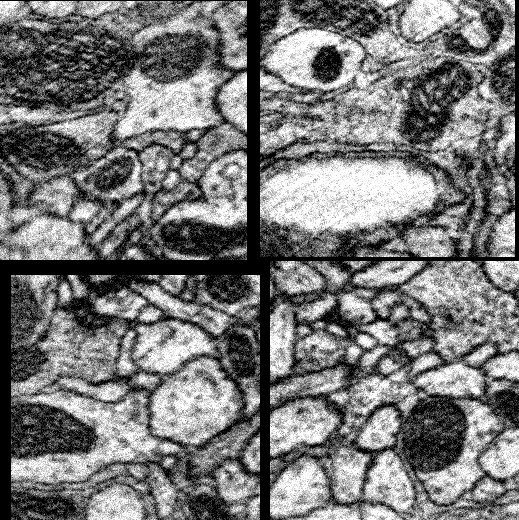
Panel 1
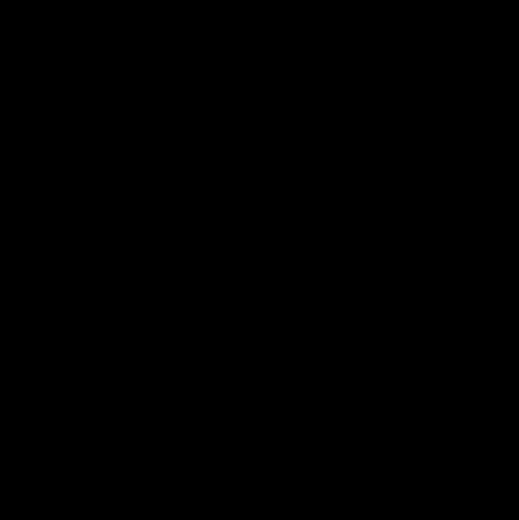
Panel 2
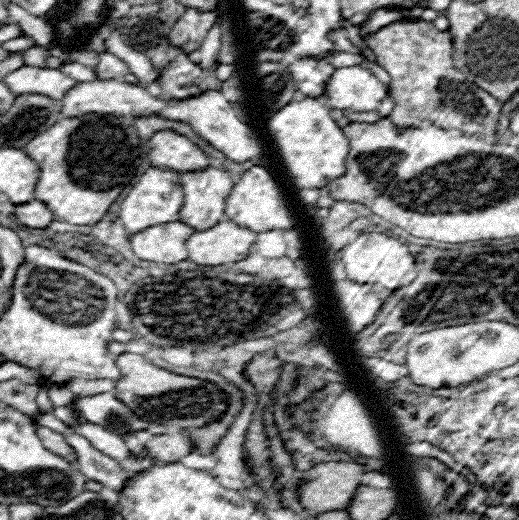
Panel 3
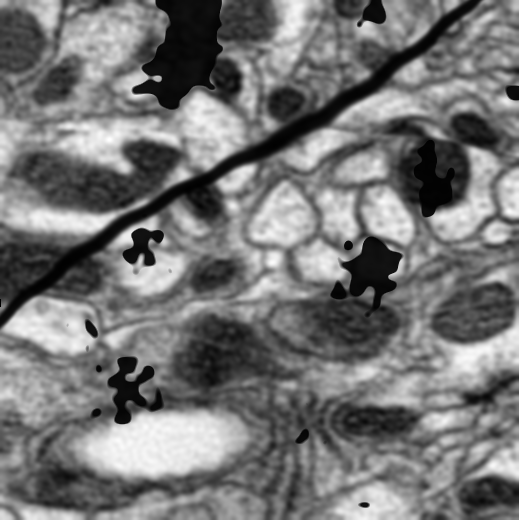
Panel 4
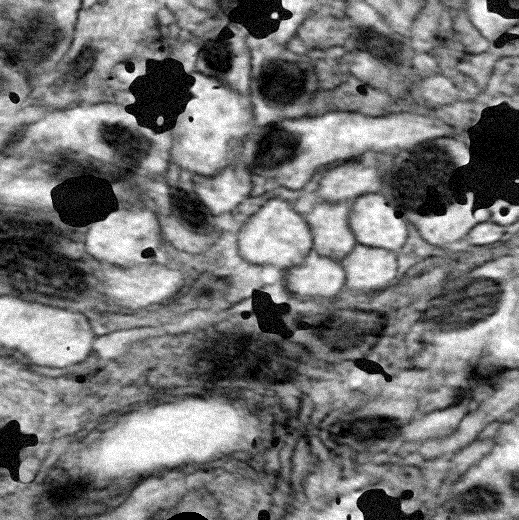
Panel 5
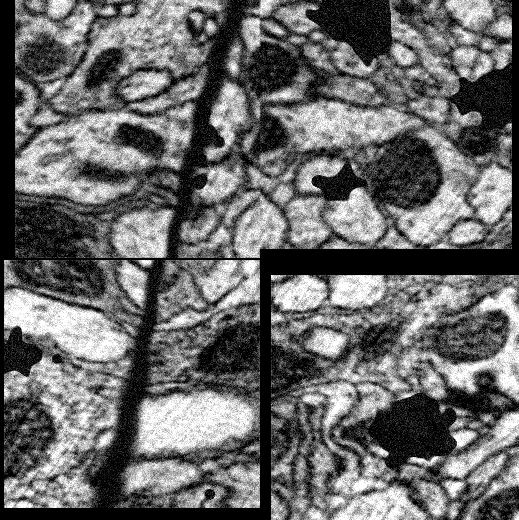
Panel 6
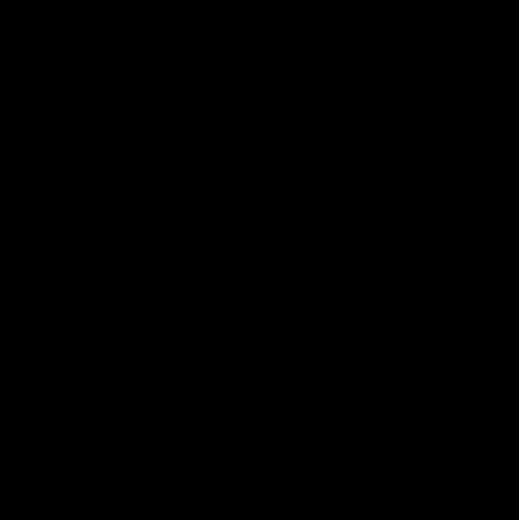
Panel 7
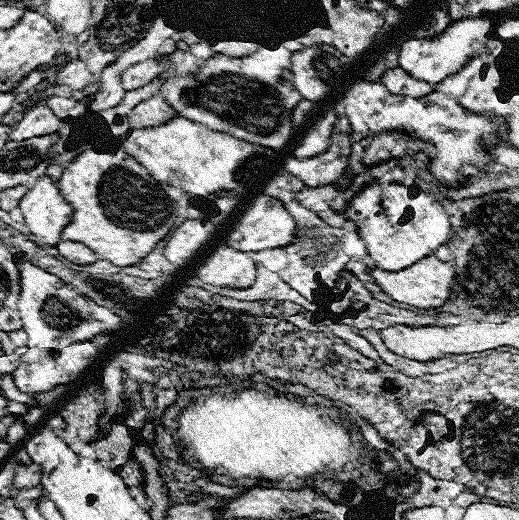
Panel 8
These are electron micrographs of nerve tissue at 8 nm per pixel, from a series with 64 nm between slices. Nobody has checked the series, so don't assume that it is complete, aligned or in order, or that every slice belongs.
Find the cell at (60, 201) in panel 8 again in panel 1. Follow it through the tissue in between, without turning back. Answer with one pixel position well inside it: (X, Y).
(514, 451)

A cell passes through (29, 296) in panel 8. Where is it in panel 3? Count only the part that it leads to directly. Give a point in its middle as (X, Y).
(61, 313)

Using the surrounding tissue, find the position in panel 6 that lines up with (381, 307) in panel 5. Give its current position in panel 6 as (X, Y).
(366, 324)

